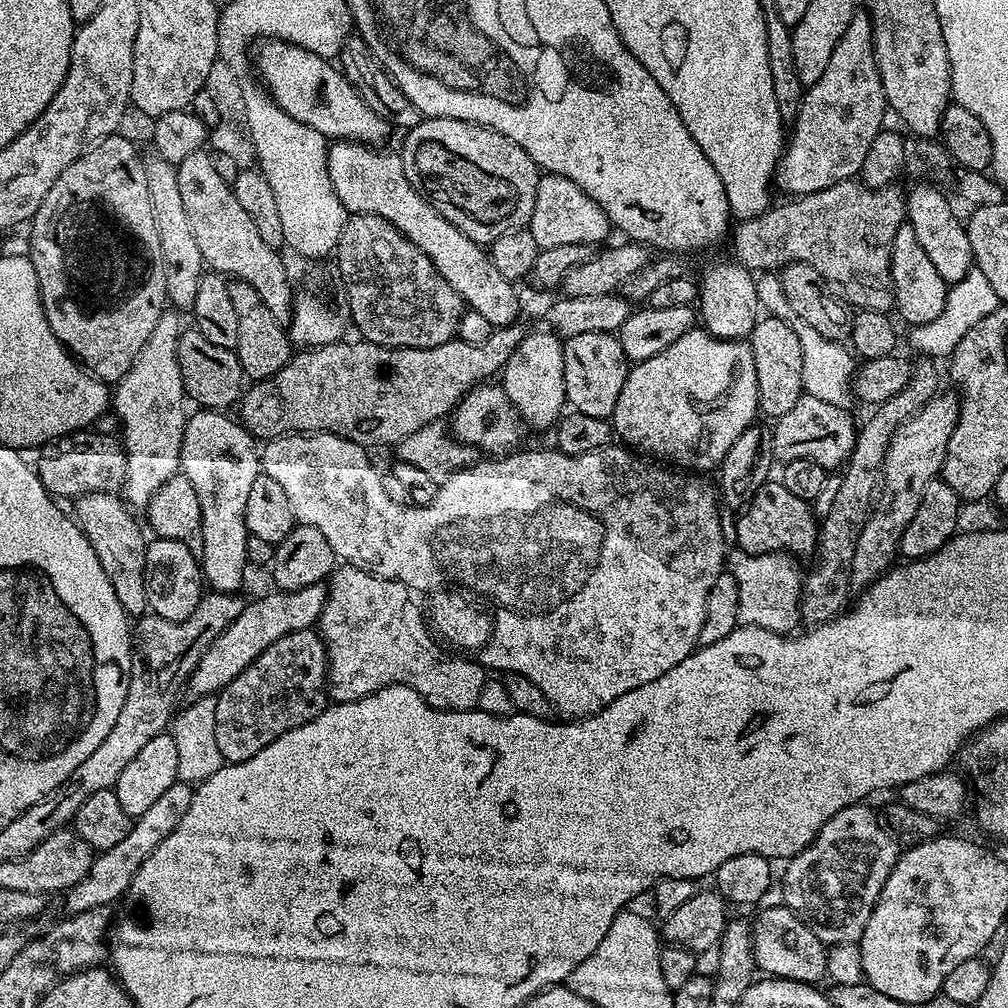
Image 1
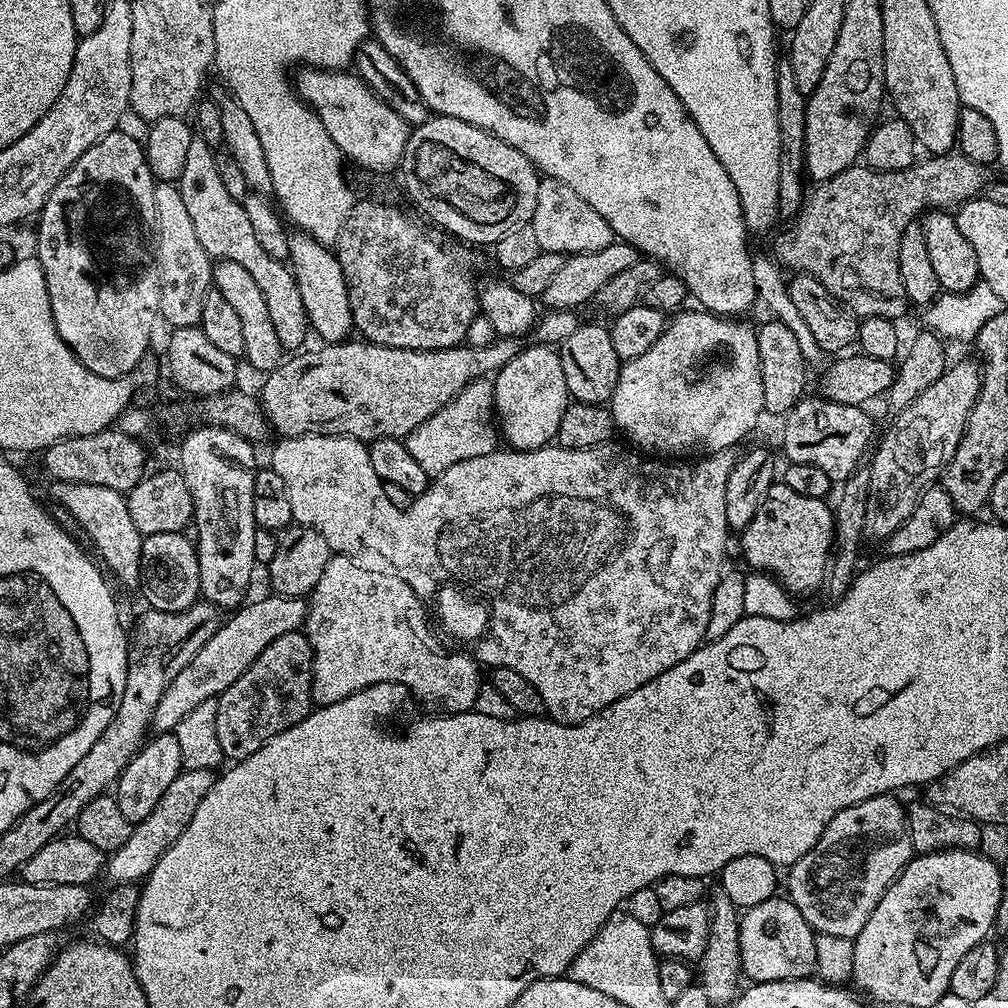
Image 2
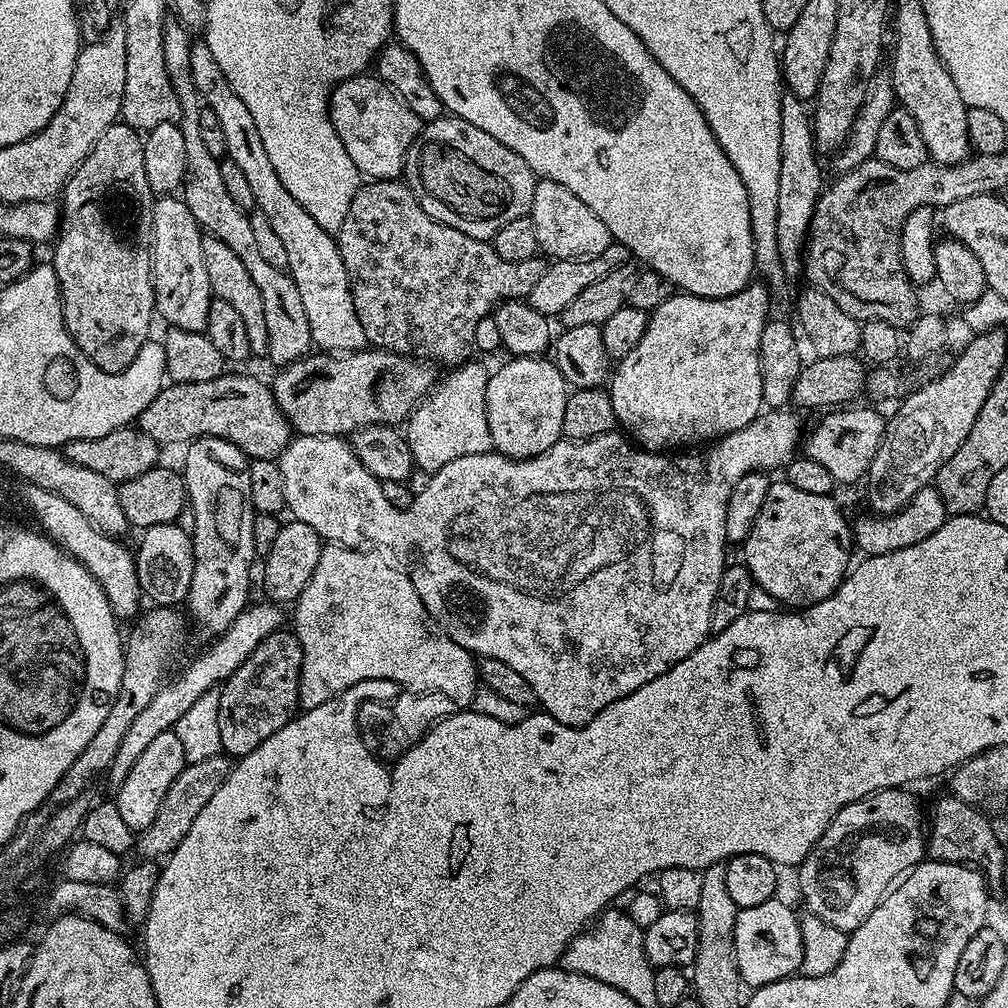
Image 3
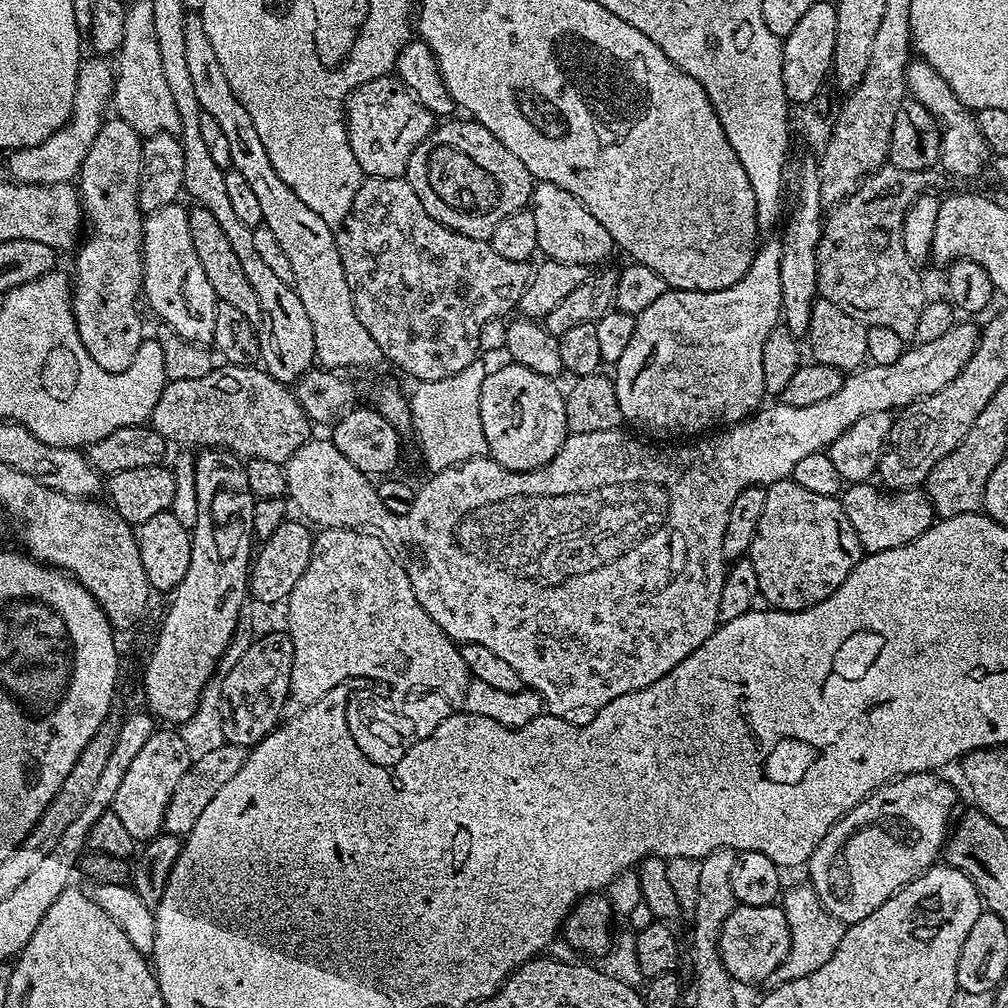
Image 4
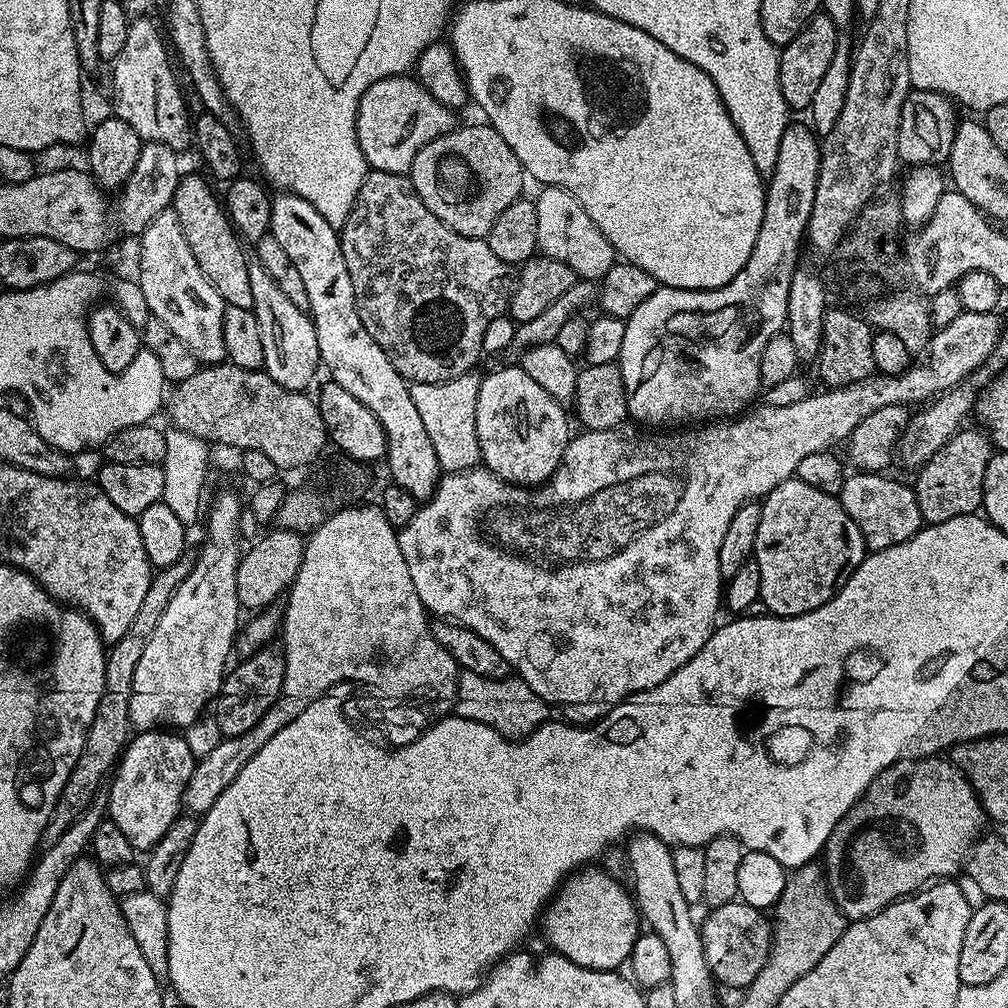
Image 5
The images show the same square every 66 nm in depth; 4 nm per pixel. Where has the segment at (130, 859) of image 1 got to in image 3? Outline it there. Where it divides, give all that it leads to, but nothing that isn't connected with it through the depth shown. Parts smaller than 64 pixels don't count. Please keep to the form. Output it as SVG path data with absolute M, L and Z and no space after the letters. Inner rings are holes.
M221 754L214 758L206 758L203 762L194 762L193 764L185 763L182 774L170 782L170 790L166 790L166 798L162 798L162 806L158 806L158 815L155 816L154 822L138 836L138 852L140 852L145 861L152 862L159 858L167 858L190 834L190 826L194 826L194 818L202 814L202 806L214 798L218 786L226 782L230 771L230 760L227 755Z

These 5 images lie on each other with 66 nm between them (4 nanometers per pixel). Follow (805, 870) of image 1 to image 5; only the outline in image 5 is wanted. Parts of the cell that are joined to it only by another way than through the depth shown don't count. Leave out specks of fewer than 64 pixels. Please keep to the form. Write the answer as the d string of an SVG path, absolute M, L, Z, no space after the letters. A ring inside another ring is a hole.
M929 758L926 760L903 760L890 765L885 772L878 774L878 778L874 778L872 785L864 791L864 797L841 818L840 825L832 831L828 843L824 846L822 867L826 873L828 892L832 895L832 901L840 907L840 911L849 921L865 920L868 916L873 916L875 912L880 912L886 906L890 906L894 901L903 900L913 892L920 891L929 882L939 882L945 878L955 877L957 875L955 872L959 868L961 871L972 845L981 835L980 827L983 824L986 824L986 813L984 807L980 805L980 799L976 796L976 789L955 764L944 758Z

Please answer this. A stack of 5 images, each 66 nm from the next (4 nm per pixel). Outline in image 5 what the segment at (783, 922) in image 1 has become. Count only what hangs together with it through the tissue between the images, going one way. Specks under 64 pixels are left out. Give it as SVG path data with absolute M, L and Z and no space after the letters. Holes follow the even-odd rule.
M739 899L731 900L711 909L709 916L699 925L700 937L704 953L708 959L708 969L712 972L712 978L717 985L743 990L747 988L754 978L758 978L758 972L762 966L766 966L768 955L772 949L773 921L768 920L761 909L741 902Z

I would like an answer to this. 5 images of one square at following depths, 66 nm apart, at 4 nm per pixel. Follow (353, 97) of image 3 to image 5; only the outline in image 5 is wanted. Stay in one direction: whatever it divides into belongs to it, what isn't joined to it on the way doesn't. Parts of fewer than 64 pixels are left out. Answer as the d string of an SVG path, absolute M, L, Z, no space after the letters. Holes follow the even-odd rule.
M411 75L382 78L378 82L374 82L374 86L370 86L370 90L366 90L366 94L362 94L362 98L358 102L356 107L356 141L358 146L362 146L362 154L371 171L389 172L403 176L411 173L414 158L418 154L418 150L422 150L422 146L434 142L434 138L438 138L457 127L458 120L452 116L455 116L453 109L438 102L438 98L434 98L434 94L426 91L420 85L420 81Z

